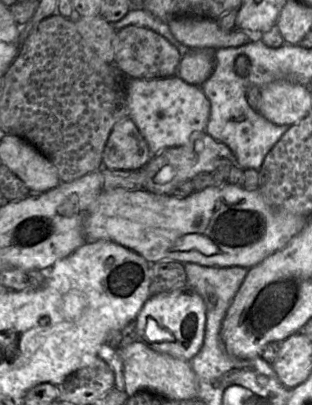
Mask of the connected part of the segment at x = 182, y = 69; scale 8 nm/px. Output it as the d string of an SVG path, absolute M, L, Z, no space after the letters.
M190 49L181 57L175 76L190 85L200 87L213 72L214 51L213 49Z

